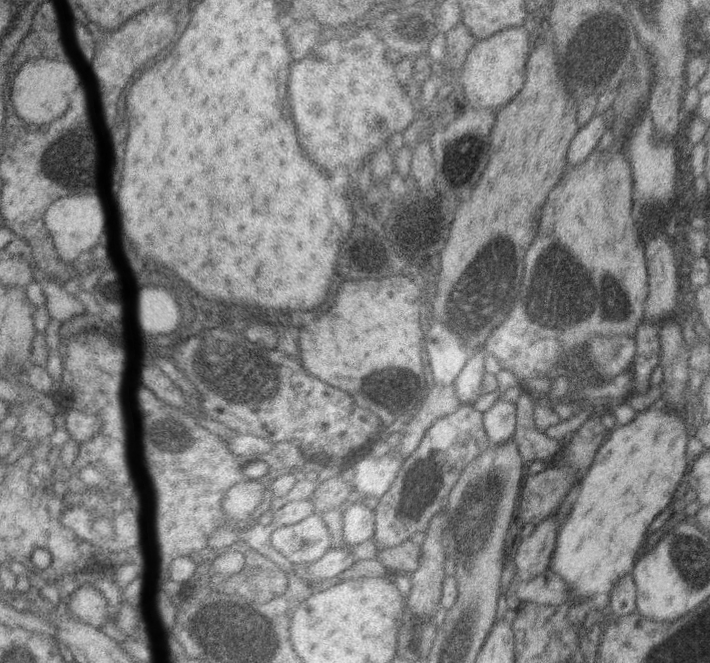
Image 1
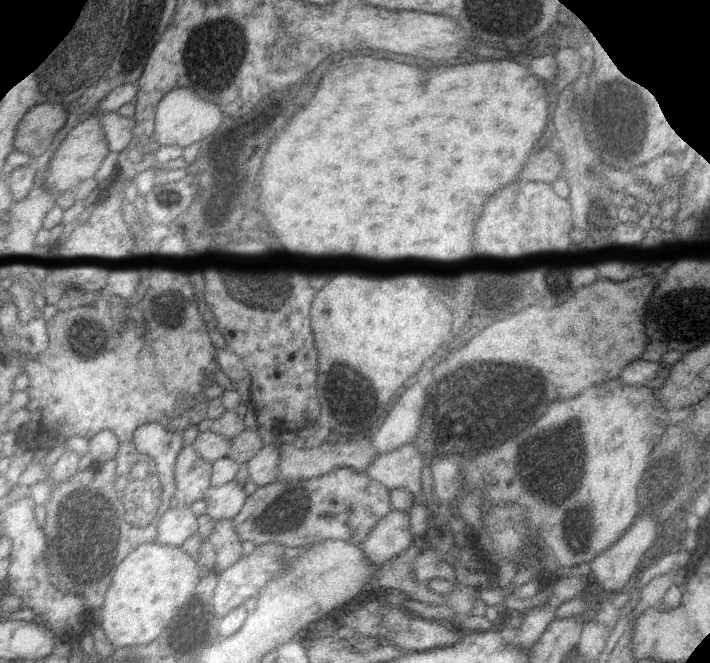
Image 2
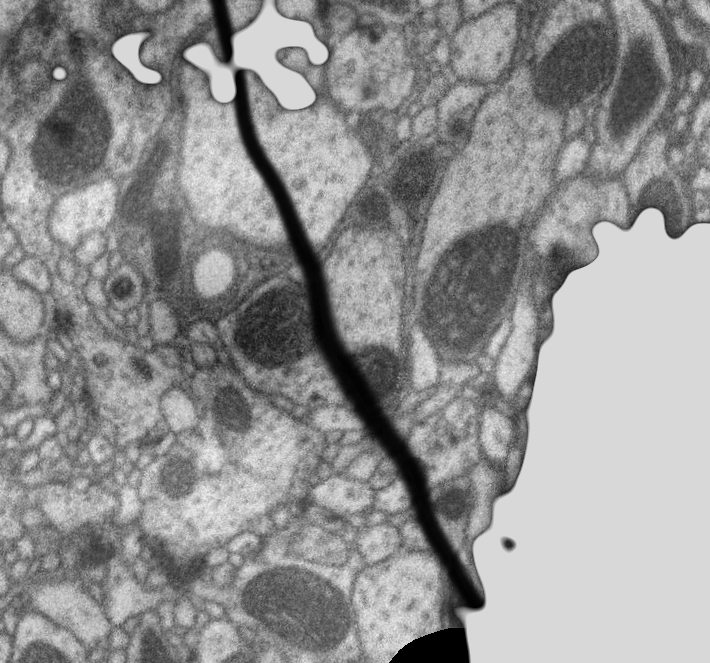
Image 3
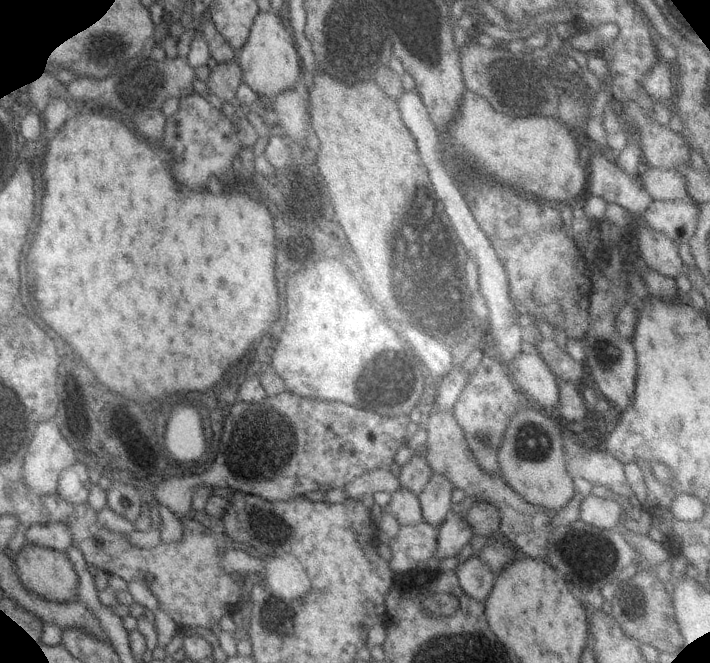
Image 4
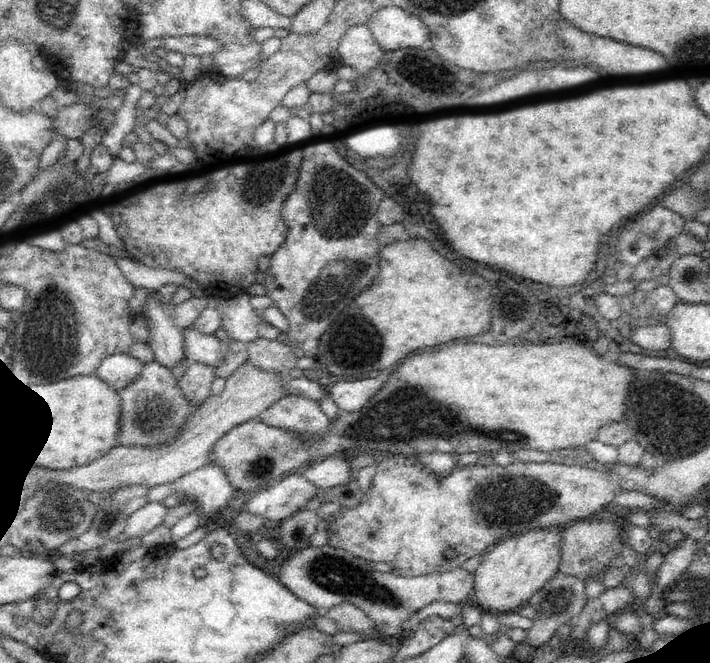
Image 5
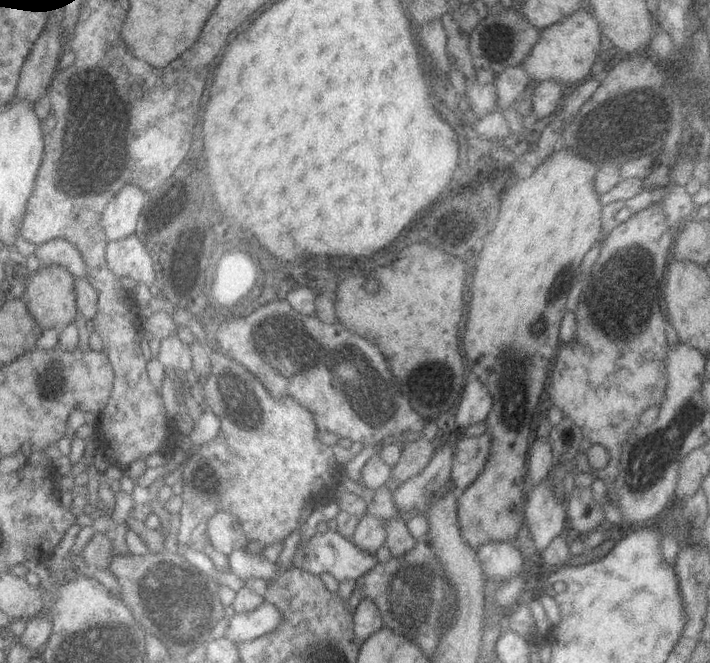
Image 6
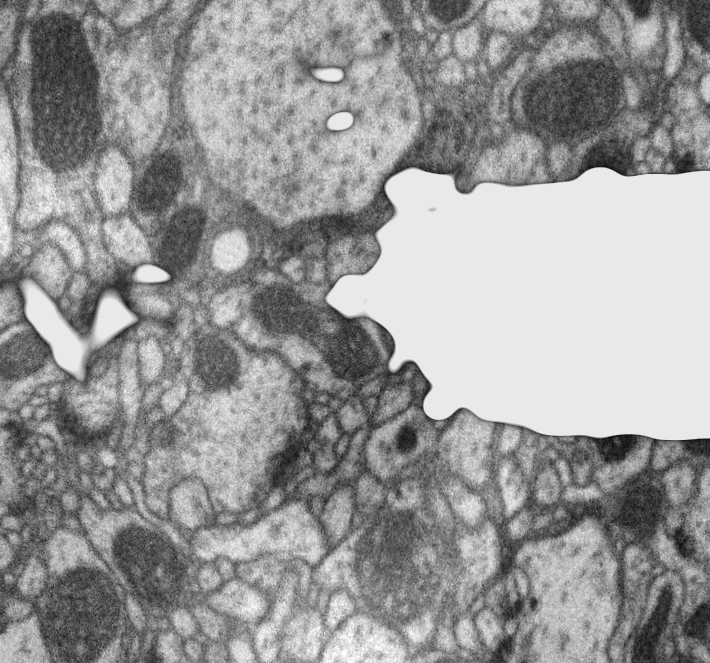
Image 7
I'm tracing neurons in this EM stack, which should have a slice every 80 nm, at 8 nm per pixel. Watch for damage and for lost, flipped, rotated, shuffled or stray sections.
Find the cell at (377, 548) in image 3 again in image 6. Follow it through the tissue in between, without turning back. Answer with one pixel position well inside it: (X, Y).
(366, 618)

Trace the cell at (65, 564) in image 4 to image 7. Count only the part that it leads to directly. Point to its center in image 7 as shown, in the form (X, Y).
(44, 278)

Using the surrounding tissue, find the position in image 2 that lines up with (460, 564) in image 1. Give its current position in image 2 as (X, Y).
(258, 602)

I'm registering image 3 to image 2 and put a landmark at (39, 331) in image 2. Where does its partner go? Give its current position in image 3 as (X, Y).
(133, 503)

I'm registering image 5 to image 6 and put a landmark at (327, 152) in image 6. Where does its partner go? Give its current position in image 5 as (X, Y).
(528, 172)

